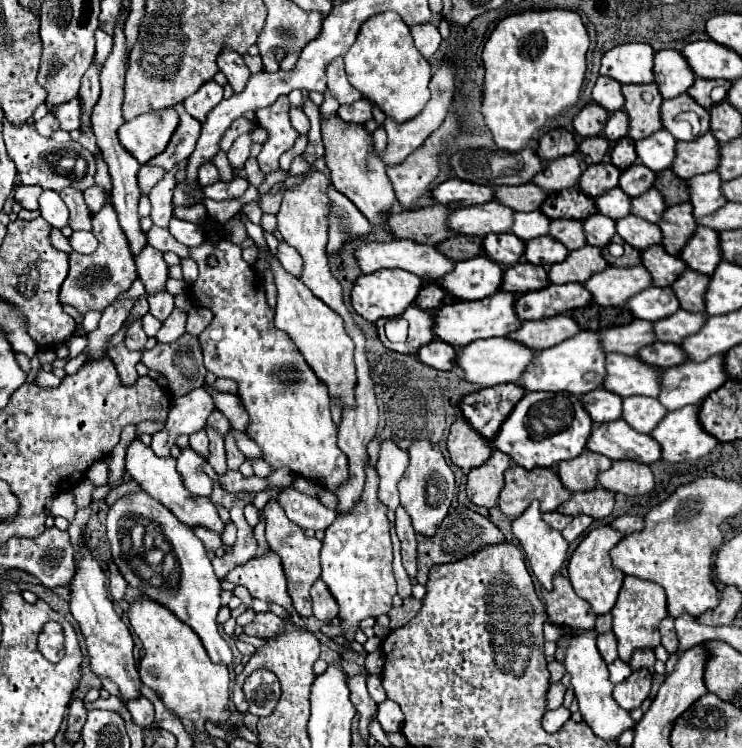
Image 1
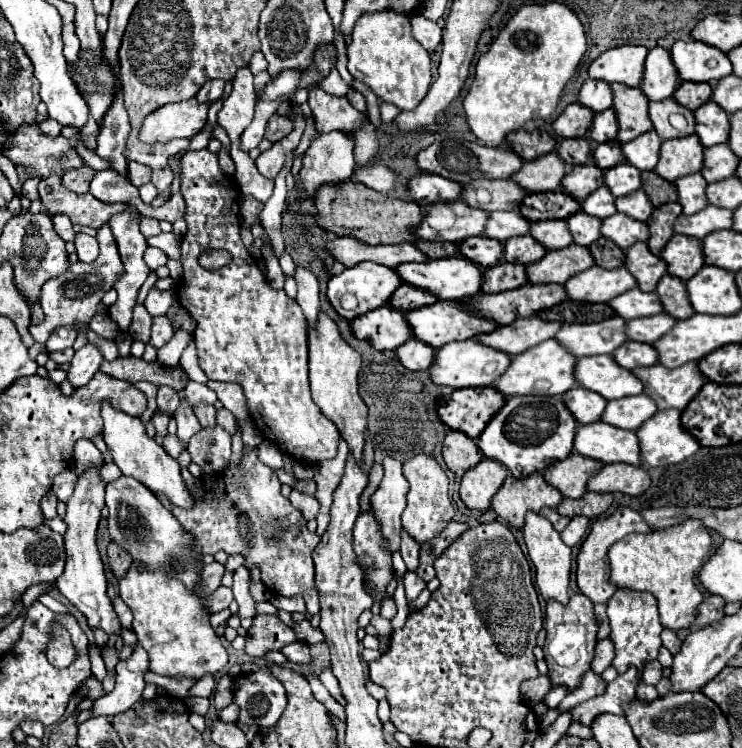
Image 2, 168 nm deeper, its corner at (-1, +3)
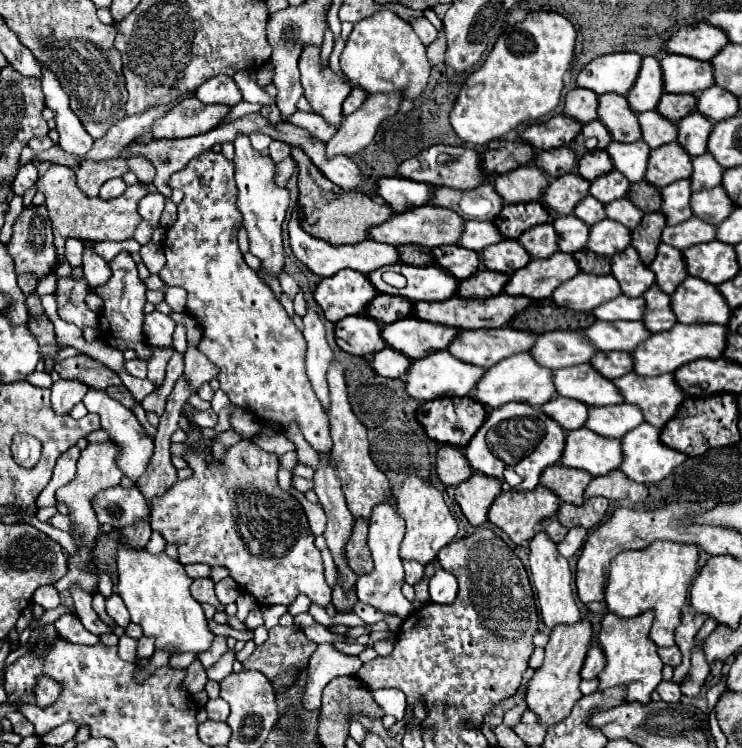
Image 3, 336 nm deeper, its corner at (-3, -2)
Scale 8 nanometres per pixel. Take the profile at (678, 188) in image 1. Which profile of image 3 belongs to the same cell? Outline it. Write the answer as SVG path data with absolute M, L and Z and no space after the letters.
M646 180L636 182L630 186L630 200L642 210L642 212L658 212L662 206L660 190Z

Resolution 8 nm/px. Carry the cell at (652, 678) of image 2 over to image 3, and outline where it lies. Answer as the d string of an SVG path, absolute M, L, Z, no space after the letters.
M662 680L662 684L656 688L656 692L660 694L660 698L664 702L678 702L680 700L680 684L676 684L674 680Z

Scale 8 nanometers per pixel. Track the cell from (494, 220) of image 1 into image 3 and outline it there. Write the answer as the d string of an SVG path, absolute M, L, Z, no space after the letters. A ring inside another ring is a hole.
M420 206L420 208L412 208L410 212L402 212L392 216L388 222L374 226L370 230L370 238L376 242L384 242L384 244L418 244L418 246L426 246L426 248L436 248L436 246L444 246L444 244L456 244L456 240L460 240L460 232L464 232L464 220L460 220L460 216L456 216L456 212L448 210L448 208L436 208L436 206ZM436 218L446 220L446 224L442 228L436 228Z

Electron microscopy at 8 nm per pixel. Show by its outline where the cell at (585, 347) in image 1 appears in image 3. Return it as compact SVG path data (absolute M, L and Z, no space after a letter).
M528 352L504 358L496 366L488 368L476 386L476 394L472 394L472 398L482 402L488 410L508 402L526 402L532 406L542 406L546 404L546 400L552 400L554 396L556 396L556 386L552 386L552 370L540 368L540 364L536 364L536 360L532 360L532 354Z

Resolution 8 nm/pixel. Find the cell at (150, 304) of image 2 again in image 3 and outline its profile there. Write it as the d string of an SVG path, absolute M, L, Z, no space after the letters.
M158 310L146 314L146 318L144 318L146 340L154 346L172 346L174 328L176 328L174 320L170 316L160 314Z

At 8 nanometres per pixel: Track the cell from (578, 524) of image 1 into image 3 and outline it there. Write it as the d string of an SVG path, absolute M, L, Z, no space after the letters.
M580 526L570 528L568 534L566 534L566 538L558 544L558 552L560 552L562 556L566 556L566 558L574 556L574 554L582 548L586 536L588 536L588 530L586 530L586 528L580 528Z

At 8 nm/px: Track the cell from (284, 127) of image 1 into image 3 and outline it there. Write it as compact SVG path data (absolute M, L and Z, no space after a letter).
M284 158L282 162L278 162L276 164L276 176L274 176L276 184L286 186L288 180L290 180L290 176L294 174L294 170L296 170L296 162L292 158Z

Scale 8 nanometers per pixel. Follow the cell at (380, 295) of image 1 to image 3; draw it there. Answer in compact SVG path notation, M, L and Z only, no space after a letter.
M340 270L336 272L334 276L330 278L324 278L316 292L314 292L314 300L322 306L324 310L324 316L330 320L330 322L340 322L342 318L346 316L352 316L352 314L362 314L366 310L366 304L370 300L374 300L378 294L376 294L376 288L372 288L372 284L368 284L366 280L366 274L362 272L356 272L356 270Z

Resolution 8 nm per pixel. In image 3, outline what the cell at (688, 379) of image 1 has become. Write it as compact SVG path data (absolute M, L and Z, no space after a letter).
M630 372L626 376L616 378L614 384L620 388L624 400L640 406L646 422L658 428L662 428L668 420L672 420L676 408L680 408L680 404L686 398L684 392L680 392L680 388L672 384L672 374L644 378Z

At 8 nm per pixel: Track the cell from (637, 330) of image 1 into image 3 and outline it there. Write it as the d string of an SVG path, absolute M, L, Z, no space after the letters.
M544 332L530 348L534 360L552 370L590 362L596 352L594 344L582 332Z

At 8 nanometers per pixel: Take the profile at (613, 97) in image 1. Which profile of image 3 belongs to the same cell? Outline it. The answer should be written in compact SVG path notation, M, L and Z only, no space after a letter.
M574 88L566 94L564 114L570 118L576 118L582 124L588 124L596 120L596 100L598 100L596 92L586 88Z

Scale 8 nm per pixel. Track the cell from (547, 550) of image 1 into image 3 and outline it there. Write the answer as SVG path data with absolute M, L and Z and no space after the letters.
M538 532L528 542L528 548L530 548L532 584L536 588L538 612L542 616L542 620L546 622L548 628L554 628L556 624L574 624L576 620L580 620L580 610L576 606L574 592L572 592L572 572L570 572L568 560L564 556L560 556L556 544L552 544L552 540L548 540L548 536L544 536L544 532Z

